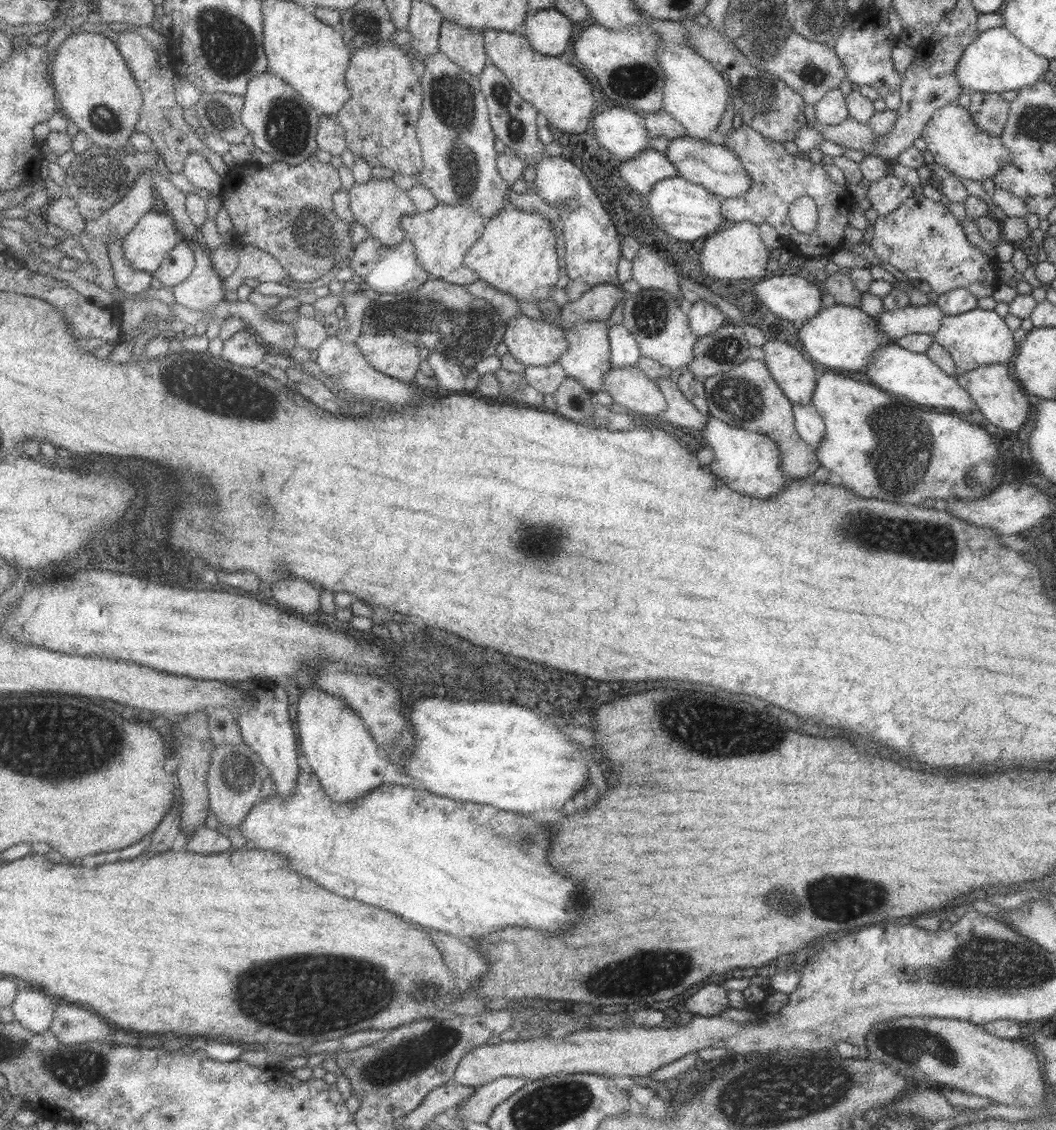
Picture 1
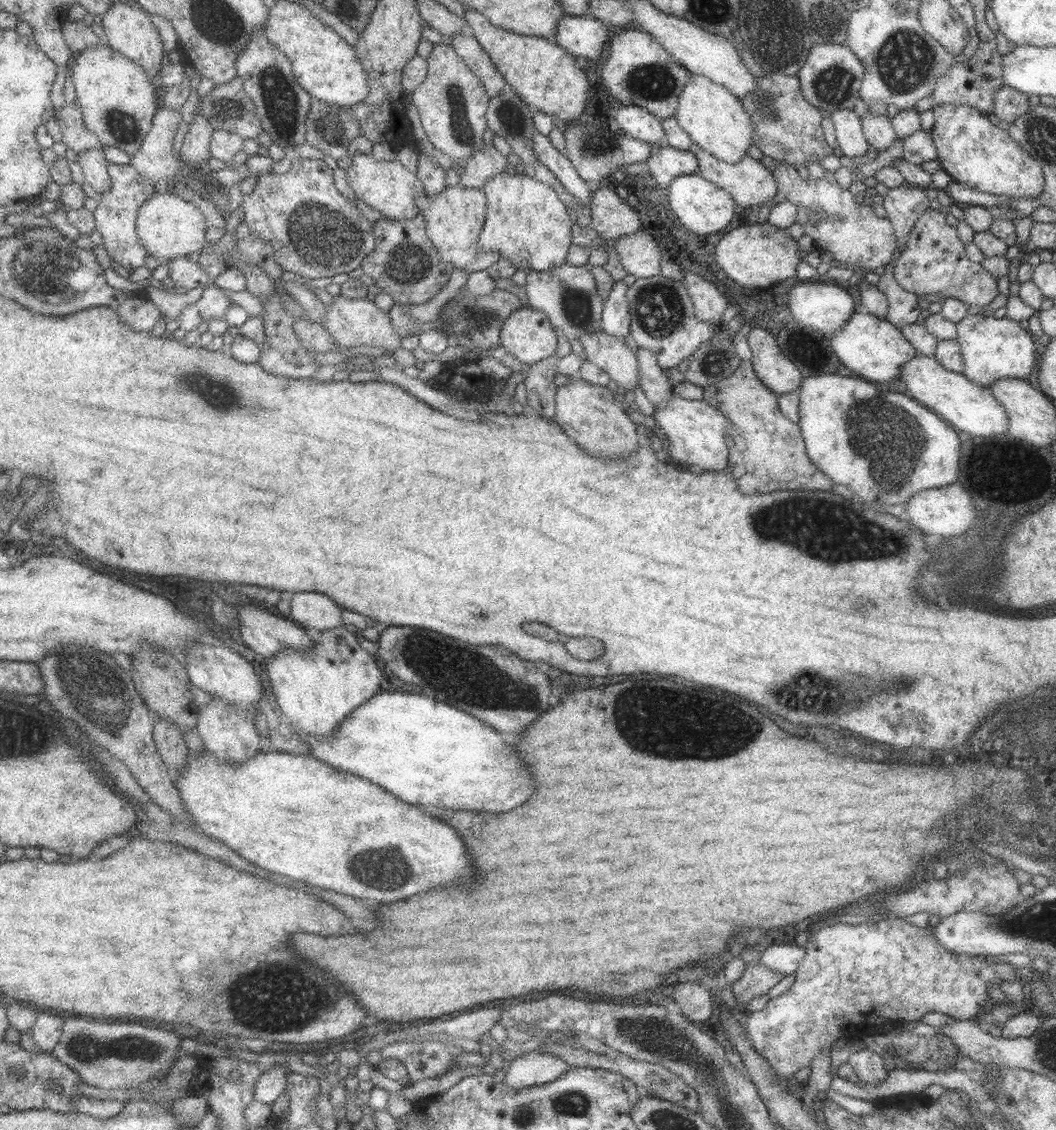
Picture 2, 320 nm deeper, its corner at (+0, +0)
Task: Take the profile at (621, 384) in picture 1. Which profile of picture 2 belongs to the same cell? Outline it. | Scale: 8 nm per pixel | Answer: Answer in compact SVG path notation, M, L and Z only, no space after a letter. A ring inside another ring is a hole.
M603 329L595 332L584 332L578 336L584 348L584 358L606 372L611 380L619 387L619 392L625 389L634 390L638 385L638 368L634 352L623 342L622 338L607 334Z

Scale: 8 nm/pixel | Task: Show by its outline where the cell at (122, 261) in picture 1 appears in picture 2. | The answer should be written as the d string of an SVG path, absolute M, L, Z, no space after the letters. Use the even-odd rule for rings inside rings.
M131 163L110 164L108 171L112 177L112 189L98 197L99 204L94 211L97 230L103 236L103 247L111 259L119 267L134 271L145 266L145 260L150 255L138 233L138 214L139 209L156 193L156 188Z

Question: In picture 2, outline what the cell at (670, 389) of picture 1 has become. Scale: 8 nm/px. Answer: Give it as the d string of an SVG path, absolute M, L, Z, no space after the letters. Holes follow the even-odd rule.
M638 348L634 355L638 368L638 385L651 407L662 405L673 394L671 381L656 363L655 355L650 350Z

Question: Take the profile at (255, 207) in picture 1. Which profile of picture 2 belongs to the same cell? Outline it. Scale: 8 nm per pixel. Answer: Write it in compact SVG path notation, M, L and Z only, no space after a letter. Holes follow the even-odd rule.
M292 157L292 168L282 174L265 173L258 176L253 191L244 199L245 222L251 234L261 235L276 248L277 262L288 271L309 279L348 273L362 266L365 257L376 249L374 223L369 222L355 205L345 198L333 180L333 168L325 160Z

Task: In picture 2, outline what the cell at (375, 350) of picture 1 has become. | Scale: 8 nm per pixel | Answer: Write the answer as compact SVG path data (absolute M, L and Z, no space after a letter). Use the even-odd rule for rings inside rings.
M335 296L334 301L326 308L323 326L331 334L335 343L341 347L381 346L387 350L387 353L401 349L402 336L394 327L390 313L375 306L372 297Z

